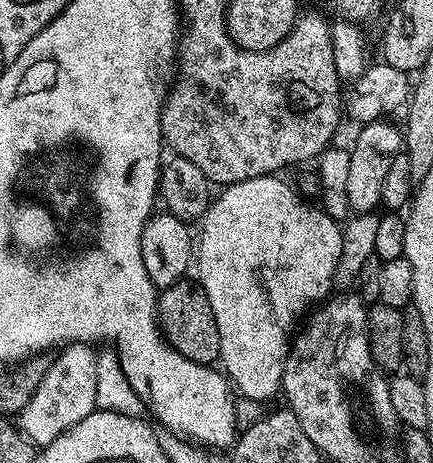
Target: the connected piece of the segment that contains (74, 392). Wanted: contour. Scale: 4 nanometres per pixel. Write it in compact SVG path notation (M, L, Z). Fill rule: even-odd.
M74 342L65 345L48 363L48 370L42 376L38 388L30 396L26 408L18 415L18 429L33 447L49 446L62 432L74 428L78 420L86 420L97 409L96 360L97 351L89 343Z

